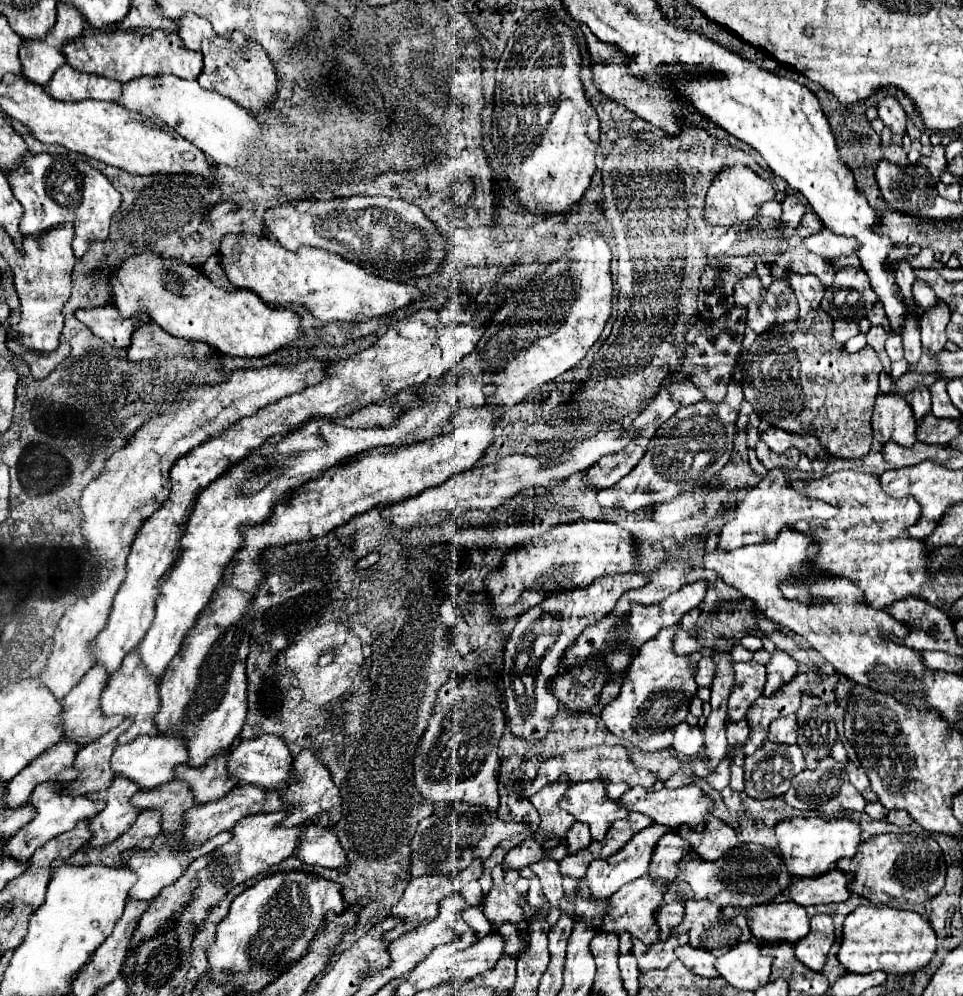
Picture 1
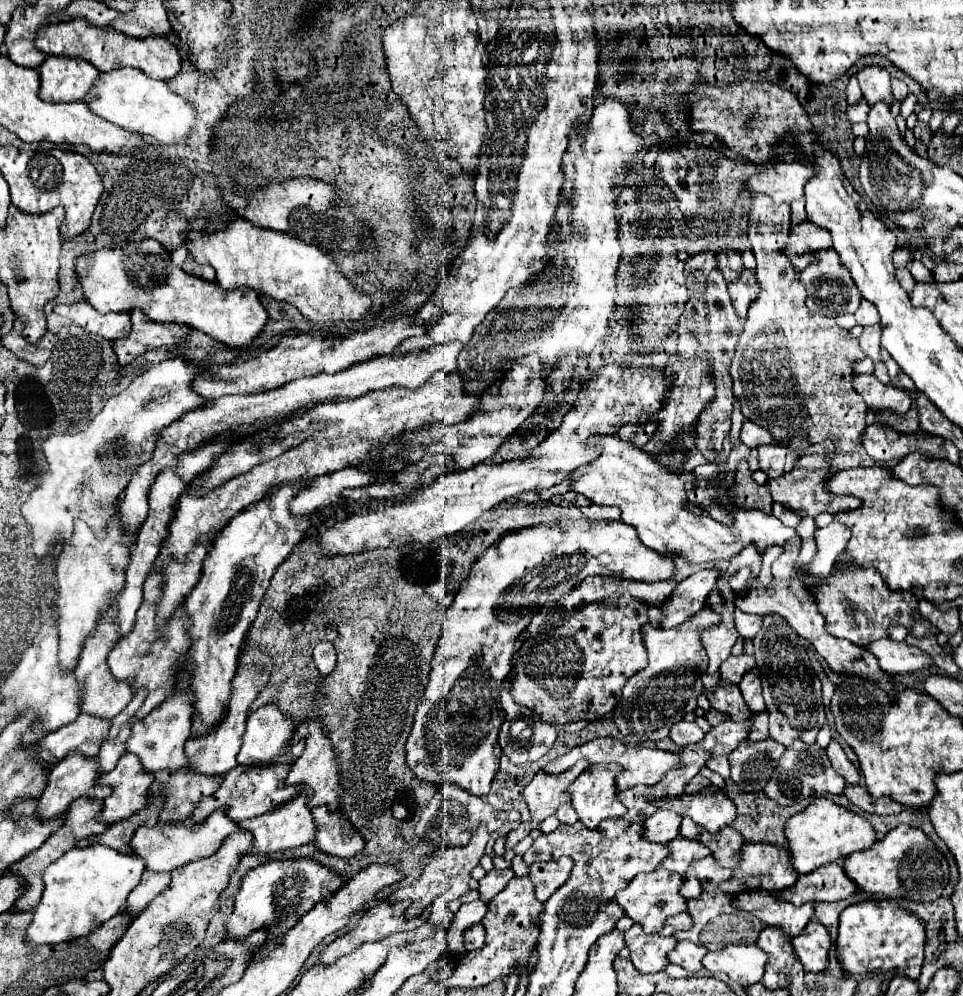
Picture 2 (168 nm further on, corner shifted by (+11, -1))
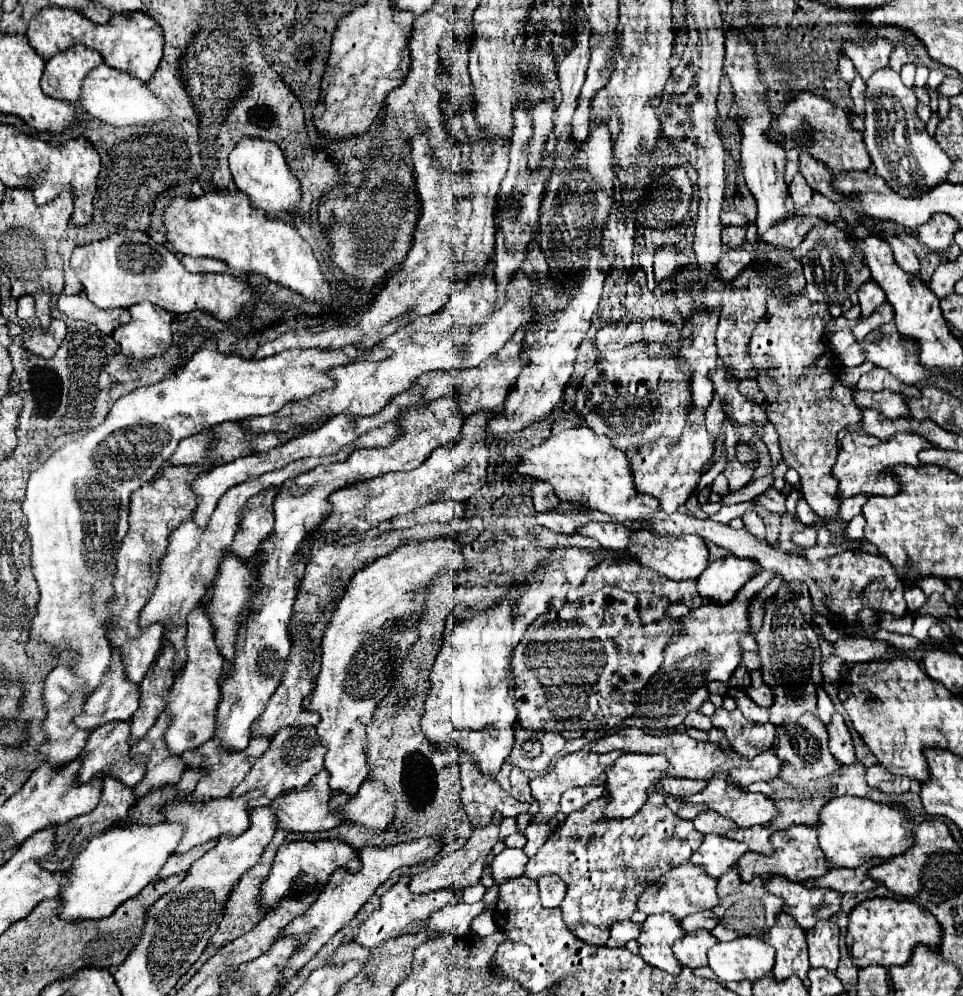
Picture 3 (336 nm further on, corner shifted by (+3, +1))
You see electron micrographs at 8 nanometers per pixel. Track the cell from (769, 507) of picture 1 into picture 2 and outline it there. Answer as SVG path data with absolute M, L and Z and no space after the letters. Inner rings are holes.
M801 455L793 471L779 475L777 479L767 479L767 491L775 503L781 503L783 507L791 511L805 511L805 517L817 517L821 513L843 513L857 509L857 499L853 497L835 497L827 491L821 491L821 479L827 479L827 465L829 459L825 455Z

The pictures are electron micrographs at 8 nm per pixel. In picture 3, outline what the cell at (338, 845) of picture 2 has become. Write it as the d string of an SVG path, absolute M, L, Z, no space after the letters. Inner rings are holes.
M365 779L355 795L335 791L331 797L331 809L343 811L345 821L359 823L375 831L383 831L395 819L395 801L381 779Z

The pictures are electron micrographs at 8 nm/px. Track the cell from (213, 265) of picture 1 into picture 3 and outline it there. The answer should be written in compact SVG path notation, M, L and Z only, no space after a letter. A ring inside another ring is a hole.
M183 257L181 263L185 265L185 269L189 271L195 271L195 273L223 273L223 271L229 271L227 263L219 261L219 259L213 259L213 257Z

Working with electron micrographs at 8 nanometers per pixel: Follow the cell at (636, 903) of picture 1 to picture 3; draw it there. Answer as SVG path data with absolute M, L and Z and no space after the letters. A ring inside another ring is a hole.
M685 863L679 865L677 869L669 871L665 877L661 877L661 881L657 881L657 885L651 885L639 899L639 911L653 915L653 913L673 913L679 919L685 919L691 913L703 911L703 909L713 909L715 905L719 905L719 895L717 895L717 879L707 875L705 869L701 865L693 865L693 863Z

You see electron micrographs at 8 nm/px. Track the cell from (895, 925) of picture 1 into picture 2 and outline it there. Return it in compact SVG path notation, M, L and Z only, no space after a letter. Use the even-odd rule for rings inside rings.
M863 901L849 905L839 915L839 935L837 935L837 959L849 975L867 973L893 973L911 979L919 977L923 965L925 947L925 927L907 909L899 907L895 901Z

